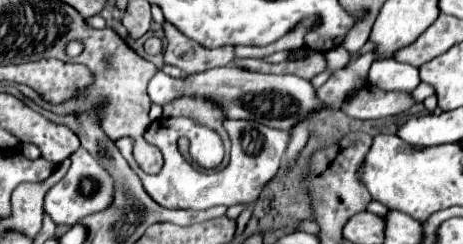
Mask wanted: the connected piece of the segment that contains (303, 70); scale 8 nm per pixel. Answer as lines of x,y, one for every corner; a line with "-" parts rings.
311,53
301,61
283,61
283,73
299,75
301,79
311,79
321,71
325,71
325,57
319,53

